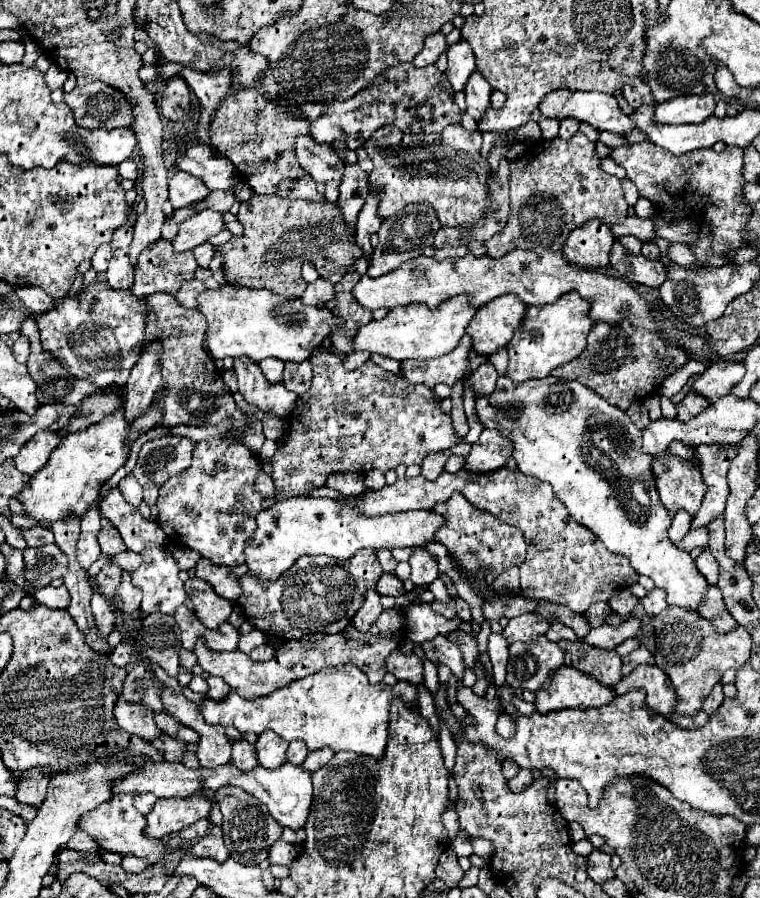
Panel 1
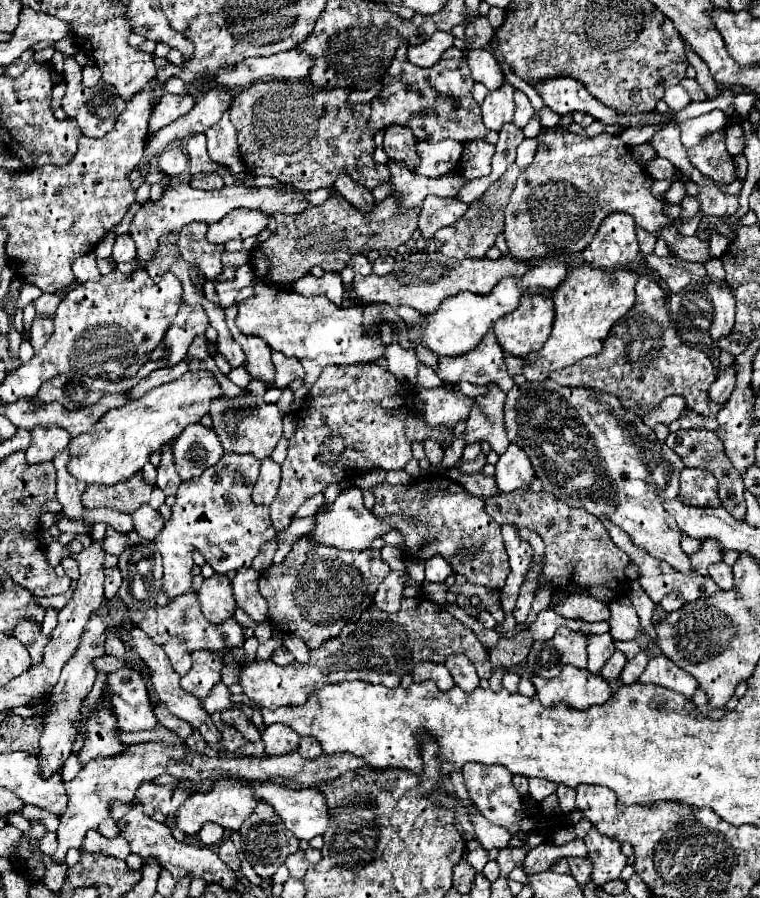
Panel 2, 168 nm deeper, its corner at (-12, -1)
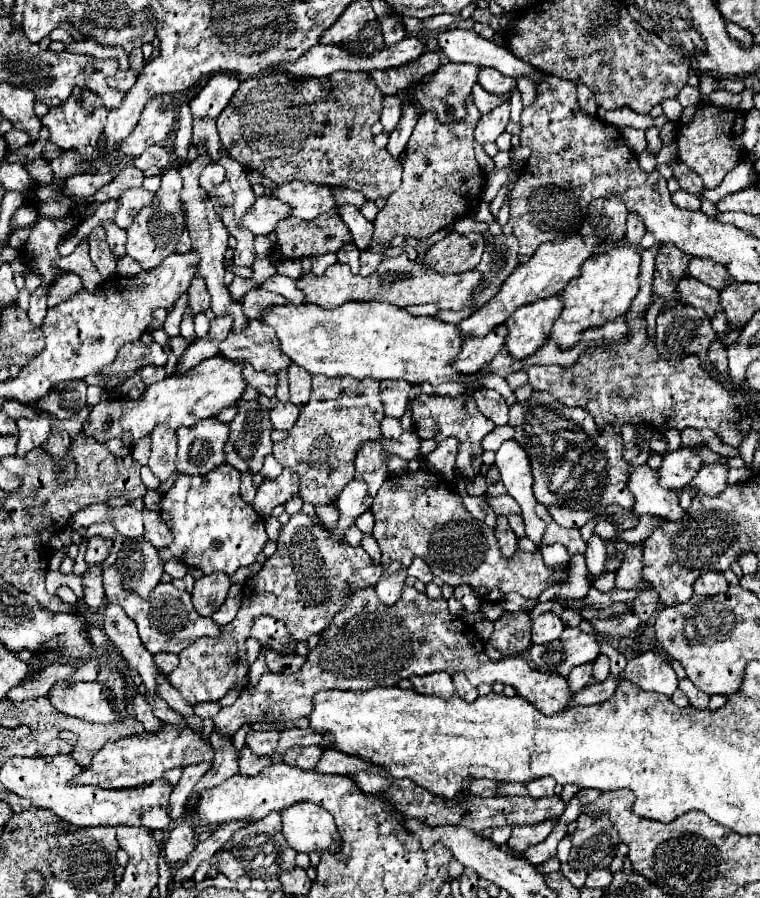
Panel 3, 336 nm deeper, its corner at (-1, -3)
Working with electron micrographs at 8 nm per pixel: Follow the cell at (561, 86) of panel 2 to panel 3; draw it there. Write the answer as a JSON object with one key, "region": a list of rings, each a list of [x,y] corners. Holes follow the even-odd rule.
{"region":[[[446,30],[446,32],[442,32],[442,34],[438,36],[438,42],[440,42],[440,50],[442,50],[452,62],[470,62],[470,64],[478,64],[478,66],[490,66],[490,68],[494,68],[494,70],[498,70],[498,72],[502,72],[504,76],[510,76],[510,78],[514,78],[514,80],[518,80],[518,78],[528,78],[534,86],[540,86],[540,84],[546,82],[546,78],[548,78],[546,72],[542,72],[542,70],[538,70],[538,68],[534,68],[534,66],[518,60],[508,48],[496,46],[496,44],[492,44],[490,40],[480,38],[474,30]]]}

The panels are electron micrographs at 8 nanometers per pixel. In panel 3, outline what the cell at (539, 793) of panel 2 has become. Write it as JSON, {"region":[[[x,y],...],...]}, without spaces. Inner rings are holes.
{"region":[[[542,777],[526,784],[526,790],[528,790],[528,796],[532,798],[546,798],[550,794],[554,794],[556,781],[552,777]]]}

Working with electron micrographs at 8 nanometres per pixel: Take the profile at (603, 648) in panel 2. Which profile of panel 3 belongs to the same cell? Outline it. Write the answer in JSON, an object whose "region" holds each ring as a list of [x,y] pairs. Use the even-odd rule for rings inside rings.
{"region":[[[586,662],[586,664],[580,664],[578,668],[574,668],[574,672],[570,672],[568,680],[570,680],[570,688],[574,688],[574,692],[588,686],[592,682],[592,662]]]}

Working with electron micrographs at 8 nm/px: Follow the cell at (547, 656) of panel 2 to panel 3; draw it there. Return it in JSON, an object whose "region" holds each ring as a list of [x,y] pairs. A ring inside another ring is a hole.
{"region":[[[564,628],[558,640],[550,644],[534,644],[528,652],[528,660],[540,672],[558,672],[568,676],[578,664],[590,662],[600,654],[598,642],[580,628]]]}

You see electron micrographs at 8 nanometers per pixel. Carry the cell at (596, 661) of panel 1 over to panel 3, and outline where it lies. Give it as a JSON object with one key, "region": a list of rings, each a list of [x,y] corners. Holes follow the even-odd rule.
{"region":[[[600,654],[600,656],[594,660],[594,680],[602,682],[602,680],[608,678],[608,674],[610,674],[610,660],[608,660],[608,656]]]}

